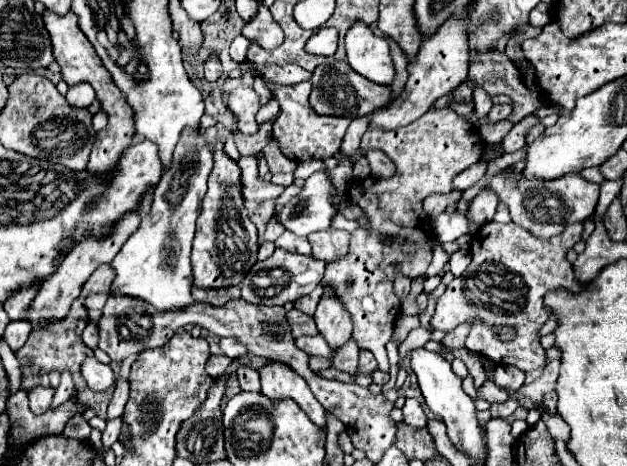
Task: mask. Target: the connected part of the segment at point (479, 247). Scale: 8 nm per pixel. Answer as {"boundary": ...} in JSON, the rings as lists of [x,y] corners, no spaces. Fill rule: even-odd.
{"boundary":[[[486,223],[472,237],[470,255],[472,261],[462,277],[454,279],[446,293],[436,303],[436,313],[432,317],[434,329],[450,331],[456,325],[478,317],[482,323],[472,325],[466,339],[466,347],[494,363],[512,365],[522,371],[544,369],[546,351],[540,345],[540,327],[548,321],[552,309],[546,309],[544,297],[554,289],[568,289],[570,293],[580,293],[582,285],[576,281],[572,265],[566,261],[568,249],[572,249],[582,235],[582,223],[568,225],[564,233],[552,239],[532,237],[526,229],[516,223]],[[508,325],[518,329],[512,343],[502,343],[494,327]]]}

